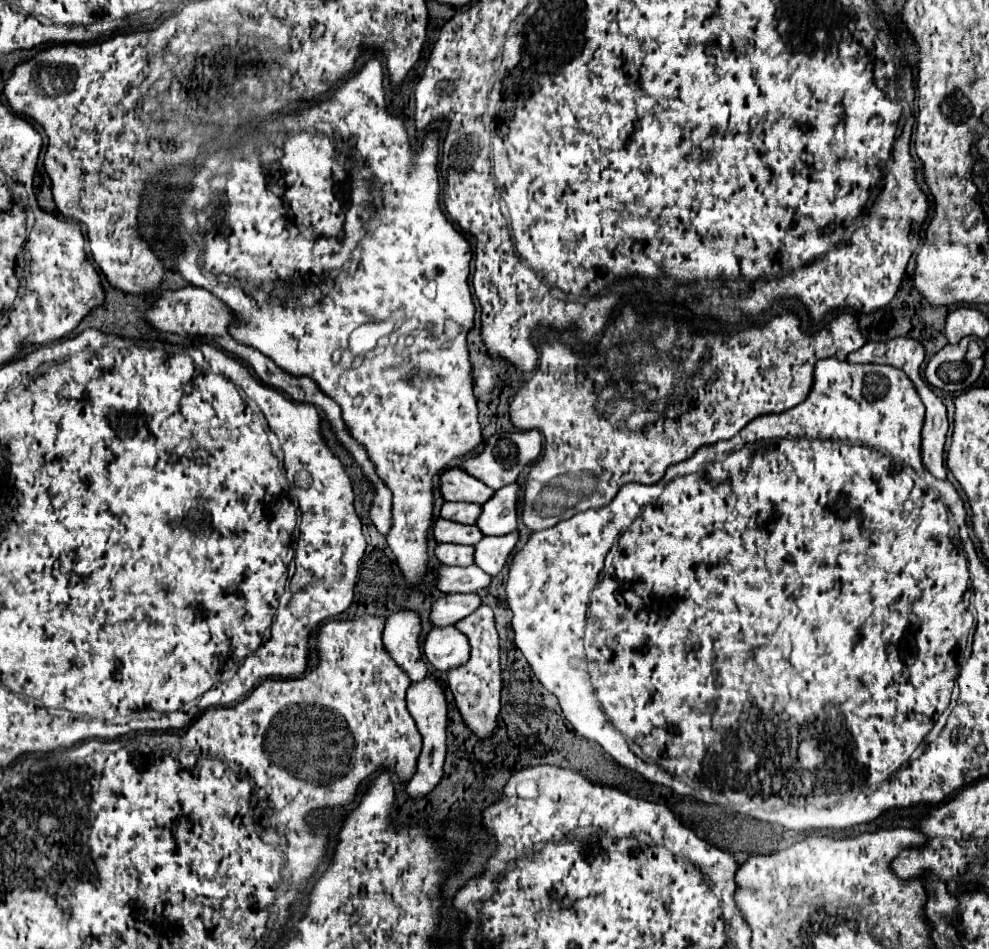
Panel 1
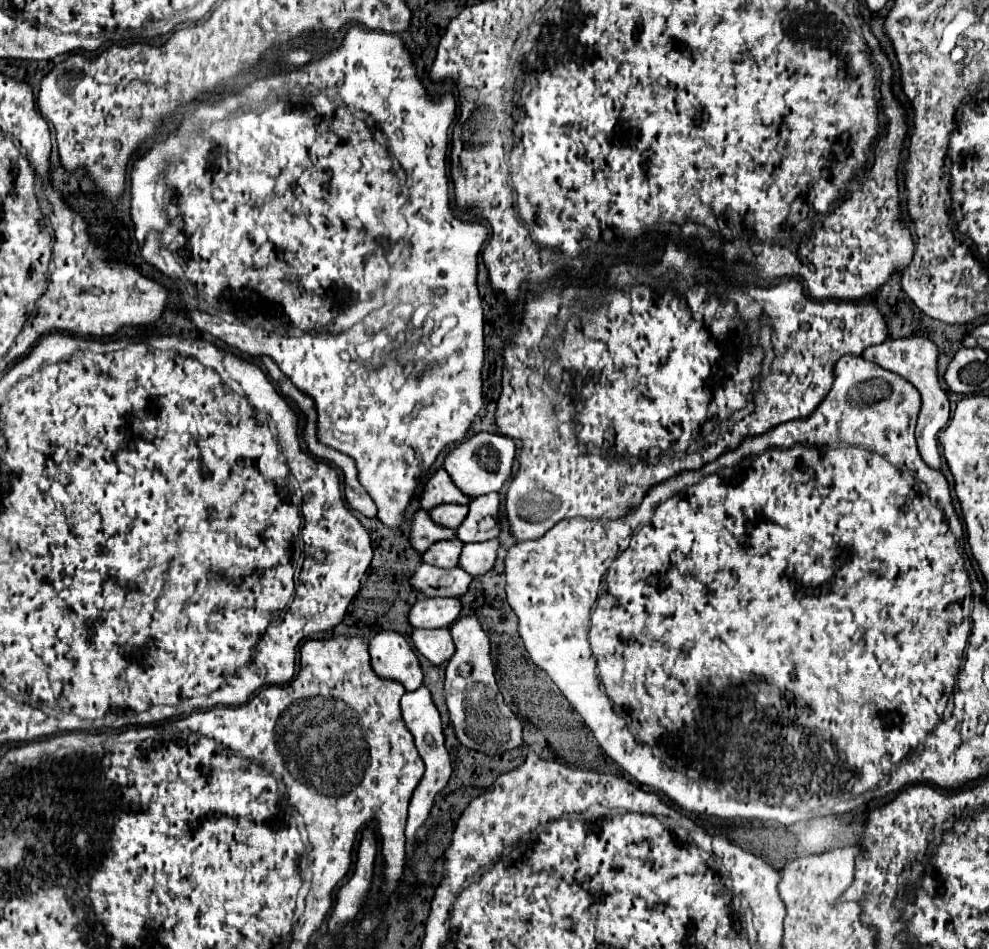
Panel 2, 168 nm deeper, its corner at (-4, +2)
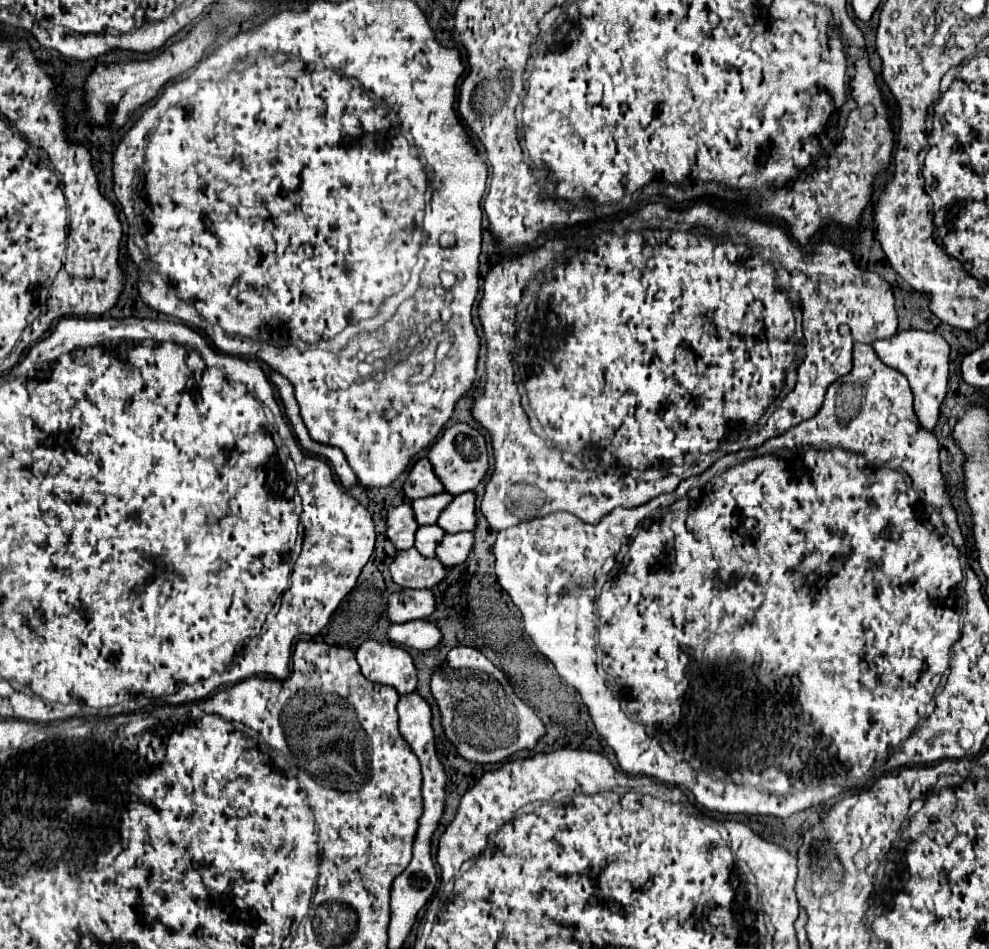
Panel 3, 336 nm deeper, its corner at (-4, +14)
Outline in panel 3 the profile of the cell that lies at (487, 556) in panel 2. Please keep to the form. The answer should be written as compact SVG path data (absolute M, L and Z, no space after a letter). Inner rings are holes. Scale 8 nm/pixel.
M460 532L460 534L446 534L440 546L436 548L436 558L452 568L456 564L462 564L468 560L470 552L474 548L474 532Z

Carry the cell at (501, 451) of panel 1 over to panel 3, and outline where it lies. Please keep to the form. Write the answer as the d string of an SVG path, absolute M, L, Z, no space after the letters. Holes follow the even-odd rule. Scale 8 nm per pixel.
M454 424L430 448L428 460L432 462L436 476L444 482L446 492L450 492L452 496L468 492L468 490L474 490L488 474L486 438L476 428L472 428L470 424Z

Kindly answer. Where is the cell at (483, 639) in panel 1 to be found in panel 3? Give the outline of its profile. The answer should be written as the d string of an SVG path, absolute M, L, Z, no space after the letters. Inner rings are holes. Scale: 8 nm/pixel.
M452 648L444 668L432 674L430 688L442 712L446 738L470 762L502 762L518 750L534 748L538 738L544 736L542 720L514 694L506 676L478 648Z

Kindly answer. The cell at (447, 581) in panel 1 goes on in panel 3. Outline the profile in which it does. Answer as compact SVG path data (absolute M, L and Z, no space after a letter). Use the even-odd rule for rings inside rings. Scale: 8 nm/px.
M416 548L402 550L390 564L392 580L402 588L434 588L448 576L448 568L436 558L424 558Z

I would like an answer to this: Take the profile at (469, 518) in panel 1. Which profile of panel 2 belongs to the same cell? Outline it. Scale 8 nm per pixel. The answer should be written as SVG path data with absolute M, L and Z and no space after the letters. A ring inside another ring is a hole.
M440 504L440 506L432 508L428 514L430 514L430 518L436 524L440 524L444 528L456 528L464 520L464 514L468 514L468 506L462 506L462 504Z

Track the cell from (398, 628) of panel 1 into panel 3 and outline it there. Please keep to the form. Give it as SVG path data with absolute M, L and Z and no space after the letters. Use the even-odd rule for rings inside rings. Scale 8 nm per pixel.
M366 640L356 650L356 660L362 668L362 674L370 682L390 684L398 694L408 694L416 690L418 676L412 656L392 642Z

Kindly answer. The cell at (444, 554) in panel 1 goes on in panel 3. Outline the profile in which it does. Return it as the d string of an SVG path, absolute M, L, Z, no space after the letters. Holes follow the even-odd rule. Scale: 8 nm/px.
M432 524L432 526L420 526L416 532L416 544L414 548L422 554L422 556L436 556L436 546L442 542L444 538L444 530L440 530L440 526Z

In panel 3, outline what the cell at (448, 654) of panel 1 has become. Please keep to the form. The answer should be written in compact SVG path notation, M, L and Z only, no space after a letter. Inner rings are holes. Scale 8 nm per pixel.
M412 620L404 624L392 624L388 638L394 644L402 644L416 650L432 650L442 642L440 628L430 620Z

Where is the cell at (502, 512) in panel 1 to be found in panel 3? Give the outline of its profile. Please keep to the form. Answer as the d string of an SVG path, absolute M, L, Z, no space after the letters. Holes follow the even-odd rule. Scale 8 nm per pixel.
M464 492L456 496L450 506L440 514L438 526L442 526L448 534L470 532L476 528L476 494Z

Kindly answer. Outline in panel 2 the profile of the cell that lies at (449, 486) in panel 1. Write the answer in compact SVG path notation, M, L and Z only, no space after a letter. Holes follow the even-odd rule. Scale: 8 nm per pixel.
M438 468L430 480L424 484L420 494L420 506L422 510L432 510L440 504L468 504L470 498L464 498L460 490L456 490L456 484L448 478L444 468Z

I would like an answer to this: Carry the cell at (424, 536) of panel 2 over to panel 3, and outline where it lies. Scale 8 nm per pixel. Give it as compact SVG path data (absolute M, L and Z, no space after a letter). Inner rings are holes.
M400 504L388 512L388 538L394 542L398 550L408 550L414 546L414 534L418 530L418 522L412 514L410 504Z

